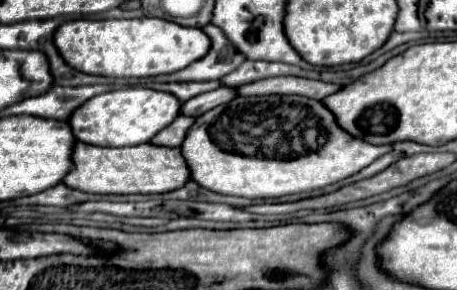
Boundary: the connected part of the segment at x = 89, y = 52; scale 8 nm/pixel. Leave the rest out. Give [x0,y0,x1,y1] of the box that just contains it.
[55,19,211,77]

